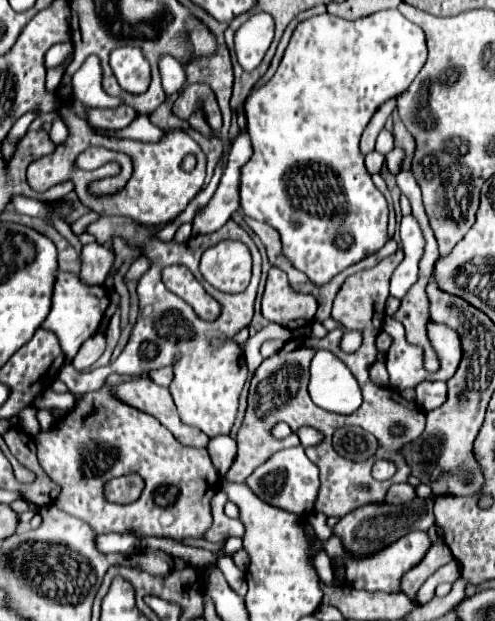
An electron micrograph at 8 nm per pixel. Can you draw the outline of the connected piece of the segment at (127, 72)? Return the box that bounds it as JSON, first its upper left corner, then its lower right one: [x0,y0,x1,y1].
[111,46,151,94]

